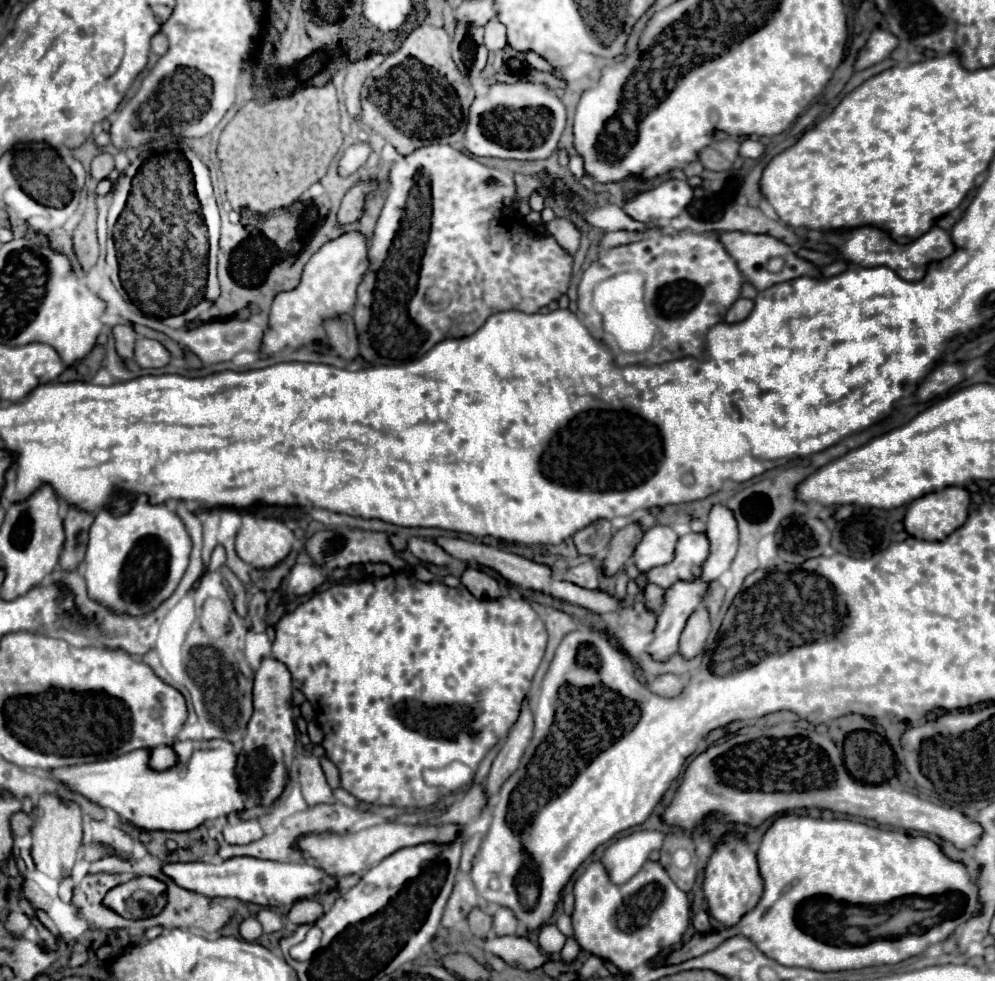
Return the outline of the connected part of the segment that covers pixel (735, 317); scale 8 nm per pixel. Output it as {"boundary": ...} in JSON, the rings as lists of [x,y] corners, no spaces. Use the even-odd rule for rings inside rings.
{"boundary":[[[740,298],[740,300],[736,300],[736,304],[728,310],[728,314],[726,314],[724,320],[726,320],[728,324],[742,322],[742,320],[752,312],[752,306],[754,306],[752,300],[748,300],[748,298]]]}

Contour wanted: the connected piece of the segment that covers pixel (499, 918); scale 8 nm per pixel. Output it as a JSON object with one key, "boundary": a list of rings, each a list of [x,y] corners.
{"boundary":[[[496,908],[496,914],[494,914],[494,932],[498,936],[506,936],[506,934],[516,934],[516,928],[518,928],[518,920],[516,916],[512,916],[512,910],[510,908]]]}

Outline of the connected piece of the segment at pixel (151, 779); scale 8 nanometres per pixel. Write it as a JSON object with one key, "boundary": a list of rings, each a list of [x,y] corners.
{"boundary":[[[182,740],[172,744],[178,762],[168,770],[154,770],[148,760],[148,748],[102,760],[96,764],[78,764],[54,770],[56,778],[84,794],[102,808],[112,808],[120,818],[144,830],[194,830],[206,820],[242,812],[248,794],[240,788],[236,776],[236,752],[228,740]]]}

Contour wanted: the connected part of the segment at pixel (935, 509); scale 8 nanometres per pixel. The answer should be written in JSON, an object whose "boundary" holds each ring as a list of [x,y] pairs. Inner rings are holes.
{"boundary":[[[948,486],[940,492],[930,492],[928,496],[922,496],[920,500],[914,500],[908,506],[908,512],[904,516],[904,528],[910,536],[918,540],[944,540],[944,536],[952,534],[964,520],[968,518],[968,506],[970,506],[970,492],[964,486]]]}

